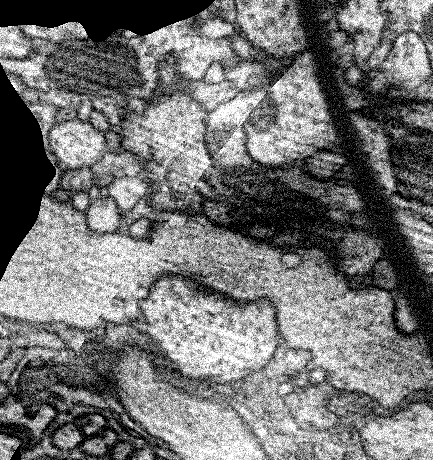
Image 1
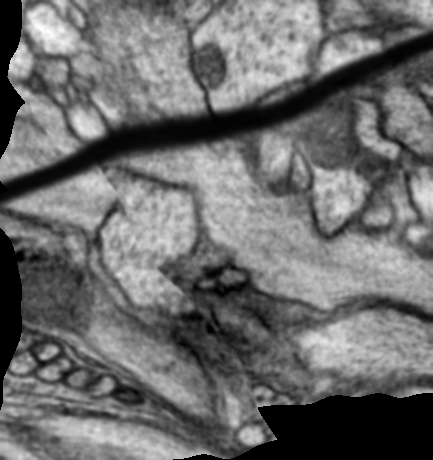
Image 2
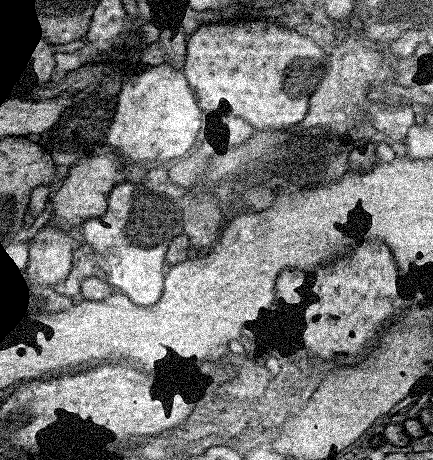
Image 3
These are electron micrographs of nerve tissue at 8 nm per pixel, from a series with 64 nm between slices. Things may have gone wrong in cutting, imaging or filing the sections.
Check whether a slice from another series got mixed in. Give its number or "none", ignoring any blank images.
none

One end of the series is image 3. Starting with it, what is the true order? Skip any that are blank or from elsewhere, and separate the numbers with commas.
3, 1, 2

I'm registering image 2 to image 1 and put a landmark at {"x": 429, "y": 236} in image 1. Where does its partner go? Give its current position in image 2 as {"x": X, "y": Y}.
{"x": 420, "y": 106}

